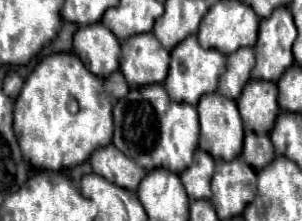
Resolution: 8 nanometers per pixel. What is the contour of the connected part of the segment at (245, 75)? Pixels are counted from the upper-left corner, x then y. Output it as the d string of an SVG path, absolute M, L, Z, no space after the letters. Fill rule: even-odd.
M236 50L234 54L228 54L226 58L226 70L218 84L218 94L236 100L242 92L242 86L250 78L250 70L254 66L254 50Z

